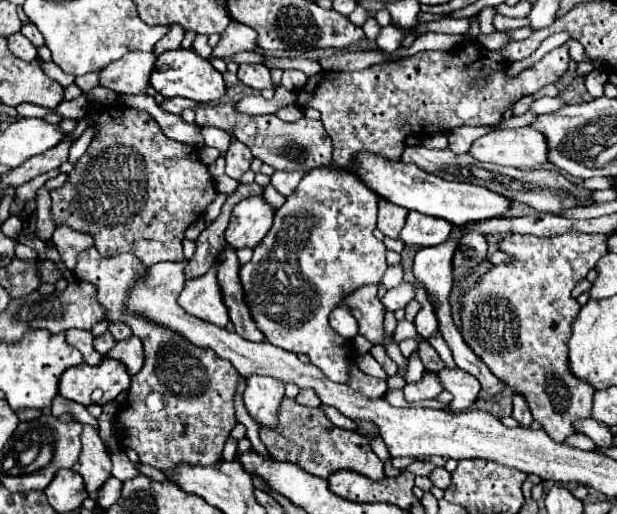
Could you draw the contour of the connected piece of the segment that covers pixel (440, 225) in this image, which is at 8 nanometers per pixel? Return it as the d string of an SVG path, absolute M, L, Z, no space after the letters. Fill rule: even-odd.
M409 212L399 240L413 246L437 246L449 238L453 224L447 220L433 220L433 216L421 216L421 212Z

